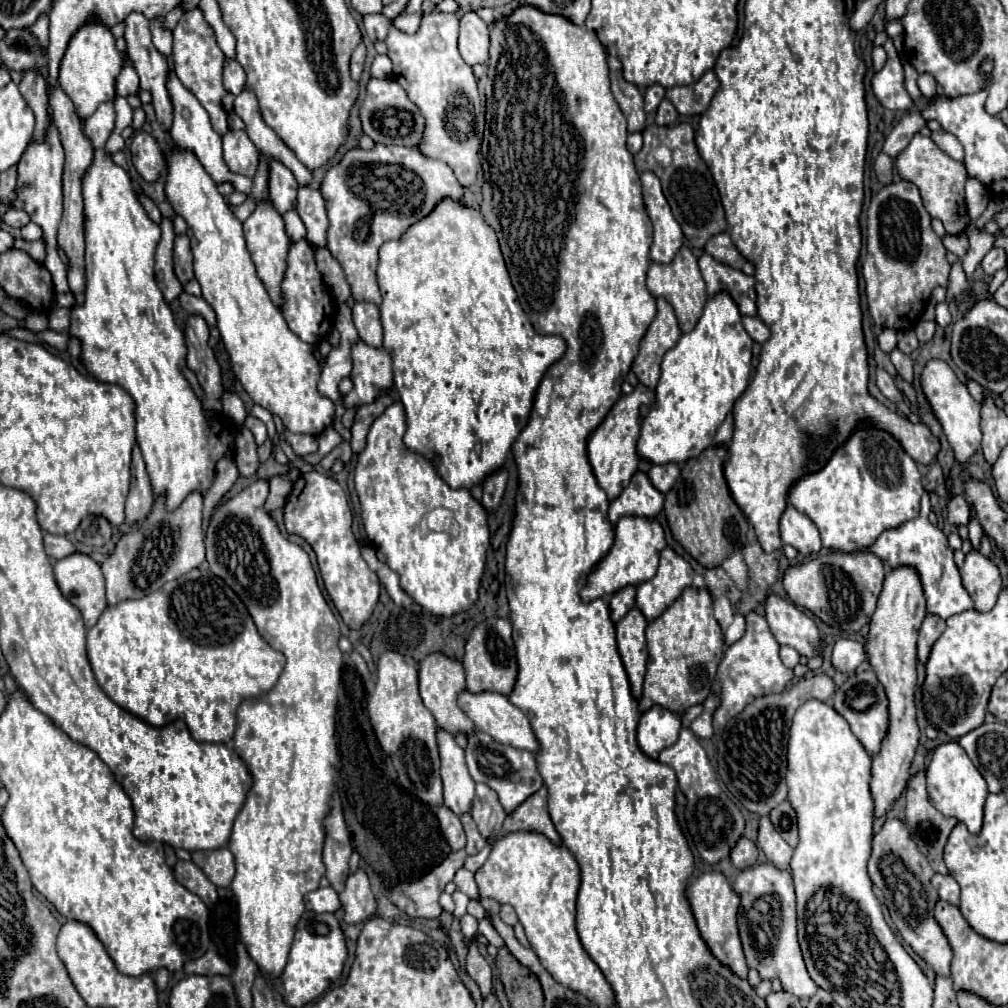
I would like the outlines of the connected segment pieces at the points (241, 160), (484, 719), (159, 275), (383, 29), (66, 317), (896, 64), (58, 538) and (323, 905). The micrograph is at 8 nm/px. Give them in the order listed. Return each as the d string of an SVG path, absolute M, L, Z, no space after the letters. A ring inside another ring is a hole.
M228 131L224 137L224 163L232 173L254 177L258 171L260 151L246 131Z
M468 689L462 691L458 695L458 705L460 709L464 709L464 713L474 721L474 725L480 729L480 731L486 731L490 733L496 741L504 743L504 745L512 745L512 747L518 747L518 749L528 749L532 753L538 751L538 741L532 733L532 727L530 727L530 721L528 717L524 715L522 709L514 707L506 695L502 693L496 693L496 691L482 691L482 693L470 693Z
M164 217L160 221L160 229L162 229L162 237L160 237L158 247L156 247L154 273L156 273L156 281L158 281L158 287L164 293L166 303L170 303L184 289L182 289L180 281L176 281L176 275L174 275L174 269L172 269L172 247L174 247L174 237L176 237L174 235L174 227L172 227L172 219Z
M382 13L364 15L364 29L372 41L384 41L390 29L390 19L386 19Z
M56 309L54 313L50 313L50 329L66 333L70 325L70 309Z
M892 39L884 43L884 49L887 53L886 63L884 69L874 75L872 89L884 107L892 111L906 111L912 107L912 97L904 87L904 69Z
M52 533L44 535L44 547L46 547L48 557L54 557L54 559L64 559L64 557L70 557L70 555L78 553L74 543L70 543L62 535L52 535Z
M330 885L308 893L304 897L304 903L306 903L306 909L316 913L336 913L342 907L338 893Z

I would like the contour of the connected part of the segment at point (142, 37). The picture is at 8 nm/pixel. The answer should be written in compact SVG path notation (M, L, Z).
M130 13L124 19L124 27L126 27L126 33L124 33L126 53L128 53L134 69L140 75L140 87L148 89L152 93L152 105L156 109L156 117L158 117L160 125L164 129L168 129L172 125L172 103L170 103L170 97L168 97L168 91L166 91L166 73L168 73L166 57L154 47L152 33L150 33L150 21L142 13Z

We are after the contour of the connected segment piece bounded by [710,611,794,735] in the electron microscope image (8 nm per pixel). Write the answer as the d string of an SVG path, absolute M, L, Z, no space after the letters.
M750 611L746 615L746 633L742 639L726 647L726 653L718 665L718 681L712 685L712 691L710 691L710 695L720 697L720 705L714 711L714 735L720 735L724 725L732 717L742 713L744 707L750 705L756 697L780 693L794 679L794 671L780 661L778 651L780 651L780 645L772 637L768 621L762 615Z

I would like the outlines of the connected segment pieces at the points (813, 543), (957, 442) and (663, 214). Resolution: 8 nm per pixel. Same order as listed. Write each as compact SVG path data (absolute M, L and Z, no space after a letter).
M788 505L780 519L782 541L796 547L802 555L820 551L820 535L810 517L800 513L794 505Z
M930 359L924 365L920 385L922 385L922 391L934 411L938 423L942 425L942 431L946 433L946 437L956 453L956 459L964 463L980 447L980 439L982 439L980 403L974 401L974 397L968 393L966 385L956 377L956 373L950 369L950 365L942 359Z
M646 171L642 173L640 181L644 189L646 211L654 225L654 243L650 247L650 257L654 261L672 261L676 249L680 249L680 245L684 243L682 229L674 219L670 205L662 193L660 179L652 171Z

